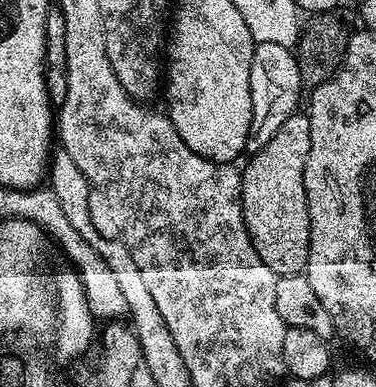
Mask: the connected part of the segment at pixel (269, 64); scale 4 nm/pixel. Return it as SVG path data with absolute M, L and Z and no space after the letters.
M262 42L252 49L252 65L250 66L250 98L252 99L252 121L248 131L249 153L256 152L274 134L278 134L278 126L286 122L297 111L296 103L302 97L300 87L300 71L293 49L278 46L274 42Z

